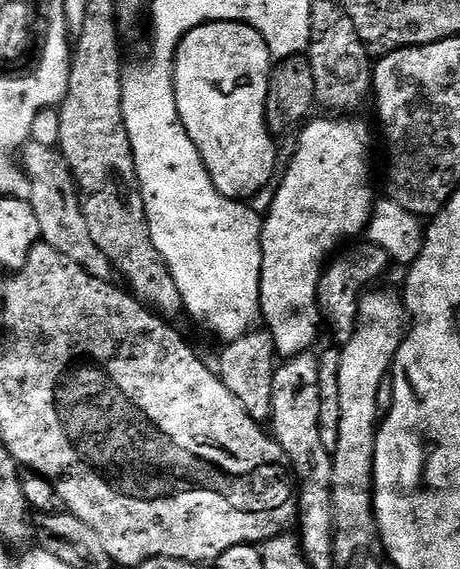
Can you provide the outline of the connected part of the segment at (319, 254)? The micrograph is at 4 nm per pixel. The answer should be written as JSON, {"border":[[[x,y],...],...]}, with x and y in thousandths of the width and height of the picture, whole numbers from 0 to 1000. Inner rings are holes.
{"border":[[[770,207],[709,209],[717,211],[676,209],[646,234],[648,255],[639,260],[639,276],[613,318],[611,309],[602,318],[604,330],[600,323],[593,332],[596,353],[587,357],[587,367],[574,374],[570,388],[565,555],[572,564],[578,561],[576,582],[596,596],[600,615],[613,629],[650,626],[654,619],[672,619],[685,610],[680,605],[691,598],[691,569],[696,576],[691,499],[700,492],[704,466],[737,441],[735,429],[750,431],[793,409],[817,357],[817,343],[804,332],[802,221],[787,211],[761,211]]]}

